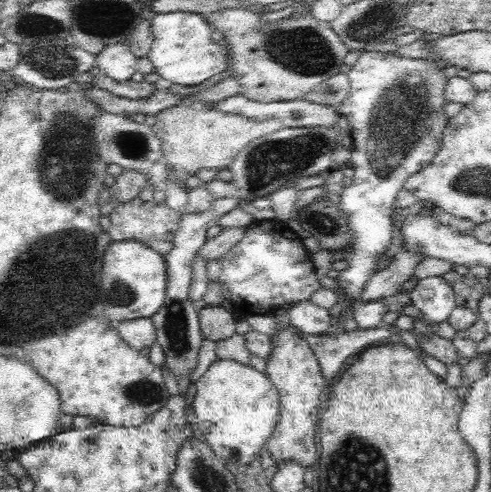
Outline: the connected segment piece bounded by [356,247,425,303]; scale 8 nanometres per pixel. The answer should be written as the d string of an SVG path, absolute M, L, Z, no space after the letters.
M402 248L402 252L394 255L392 264L388 268L372 276L356 302L380 301L382 298L393 299L402 286L414 276L416 267L425 259L425 256L420 252L410 252Z

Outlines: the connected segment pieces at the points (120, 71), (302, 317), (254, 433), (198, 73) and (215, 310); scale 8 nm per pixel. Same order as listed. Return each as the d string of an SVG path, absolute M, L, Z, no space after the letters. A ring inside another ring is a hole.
M110 44L104 46L102 50L94 56L94 64L106 76L116 82L124 82L131 78L136 71L136 61L138 60L130 47L124 44Z
M310 299L295 303L286 312L284 320L308 336L324 336L331 327L328 309L320 308Z
M216 360L195 386L192 405L201 438L226 463L252 462L274 432L280 410L278 389L268 376L235 360Z
M156 13L151 20L153 43L147 57L154 71L174 84L192 86L200 84L229 66L229 49L212 40L212 25L199 13Z
M206 306L199 310L199 323L205 339L211 341L226 340L236 334L237 323L234 313L227 308Z

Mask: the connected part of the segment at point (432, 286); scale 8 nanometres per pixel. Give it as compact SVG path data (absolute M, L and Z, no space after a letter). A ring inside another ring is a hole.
M441 276L419 280L410 298L411 310L423 312L435 324L446 321L457 307L453 289Z

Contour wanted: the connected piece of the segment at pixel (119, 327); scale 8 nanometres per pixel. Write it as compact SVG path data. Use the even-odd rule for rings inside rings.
M152 317L124 322L115 321L111 325L120 334L125 344L128 344L133 350L141 351L157 342L156 327L154 327Z

